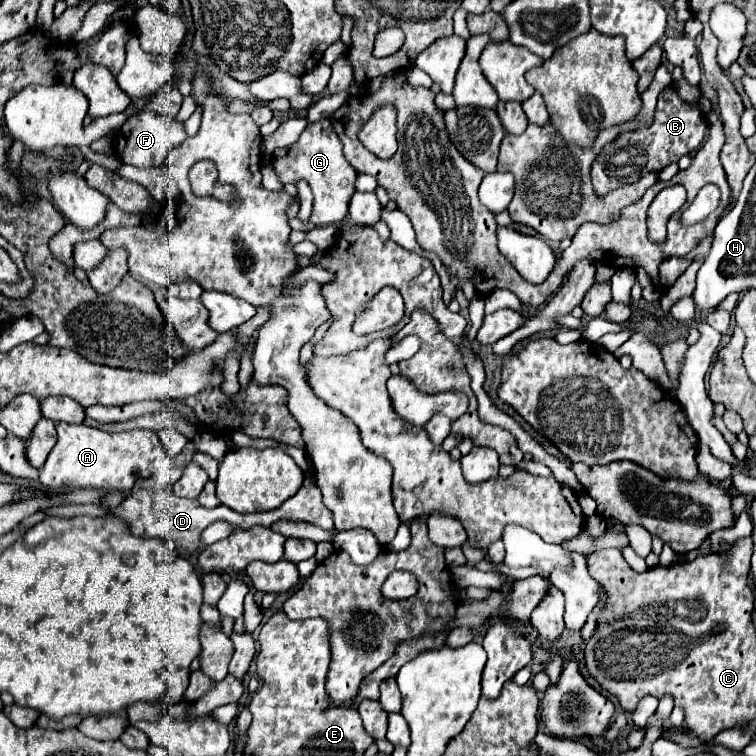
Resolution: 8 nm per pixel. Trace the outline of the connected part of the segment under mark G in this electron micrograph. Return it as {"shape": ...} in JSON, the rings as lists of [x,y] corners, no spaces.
{"shape":[[[327,119],[309,123],[307,129],[303,131],[303,135],[299,137],[299,143],[293,143],[291,147],[283,147],[283,149],[275,151],[273,169],[283,183],[293,183],[293,185],[297,181],[309,183],[313,197],[315,197],[313,215],[311,215],[311,223],[315,227],[341,223],[345,219],[351,195],[355,193],[357,173],[349,165],[349,161],[343,157],[343,143],[339,141],[337,133],[333,131],[333,127]]]}

